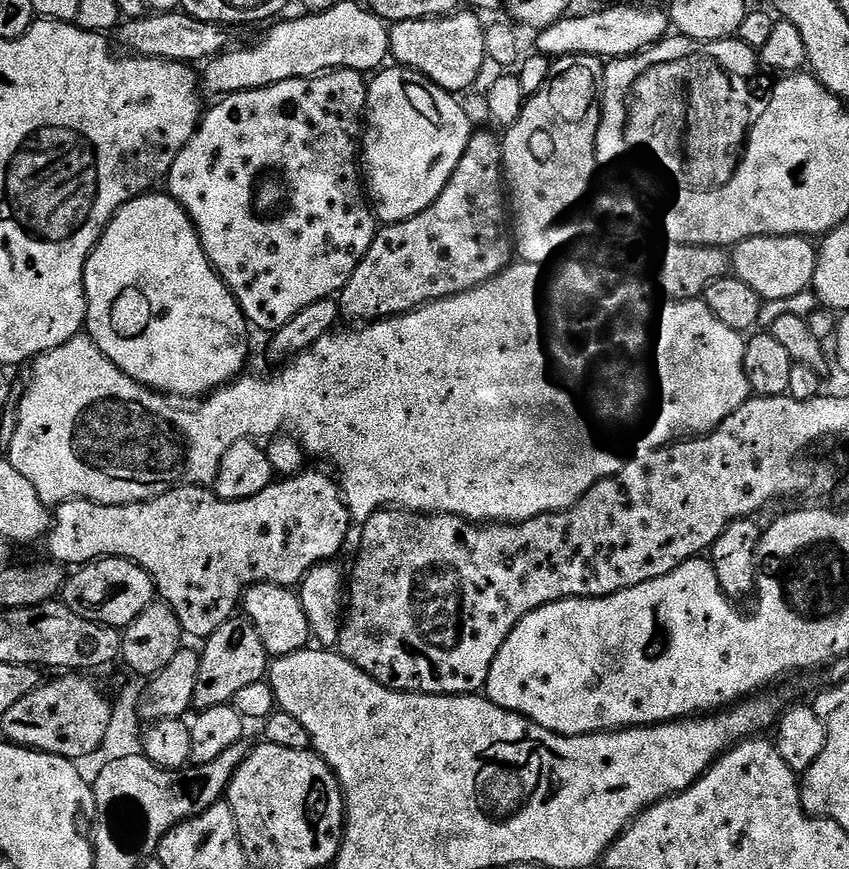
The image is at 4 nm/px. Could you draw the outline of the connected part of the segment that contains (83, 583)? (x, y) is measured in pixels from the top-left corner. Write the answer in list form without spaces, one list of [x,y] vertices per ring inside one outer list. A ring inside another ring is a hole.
[[[113,556],[77,567],[64,581],[62,602],[74,614],[106,628],[123,630],[157,599],[156,583],[134,562]]]

